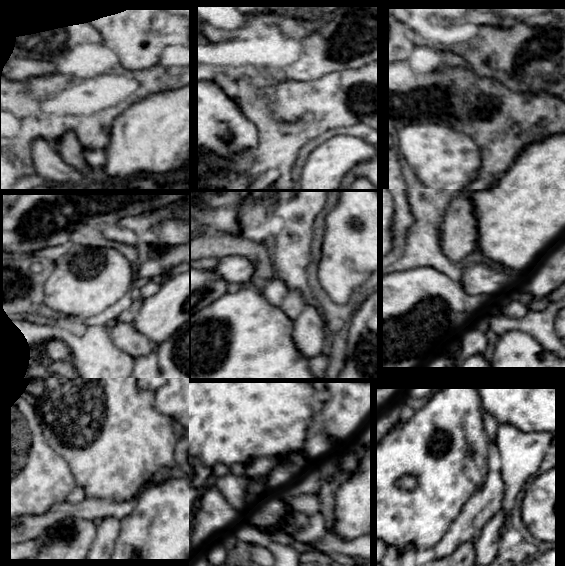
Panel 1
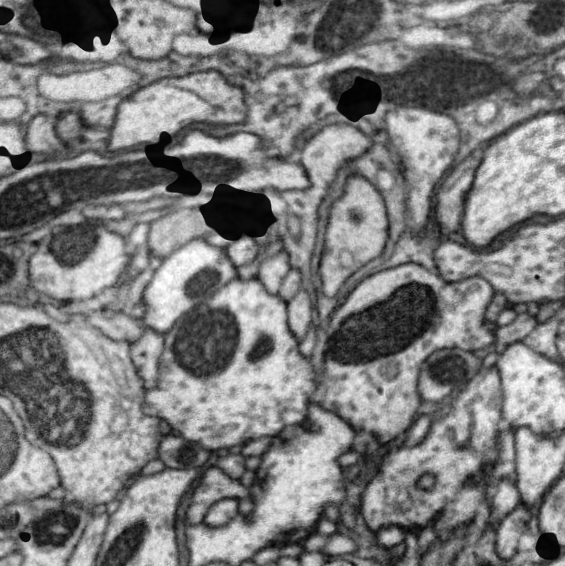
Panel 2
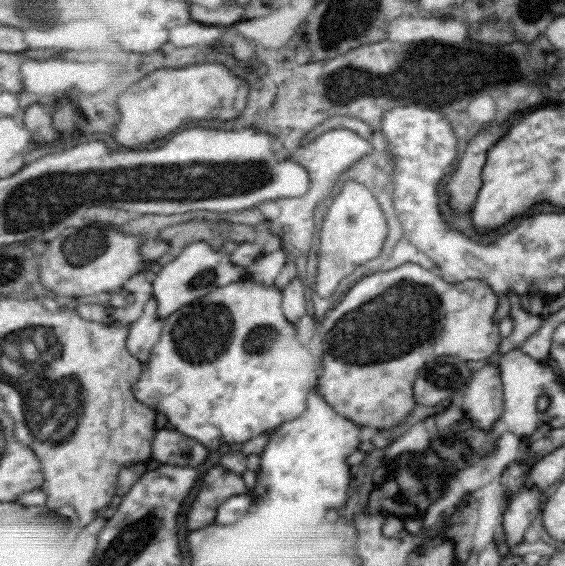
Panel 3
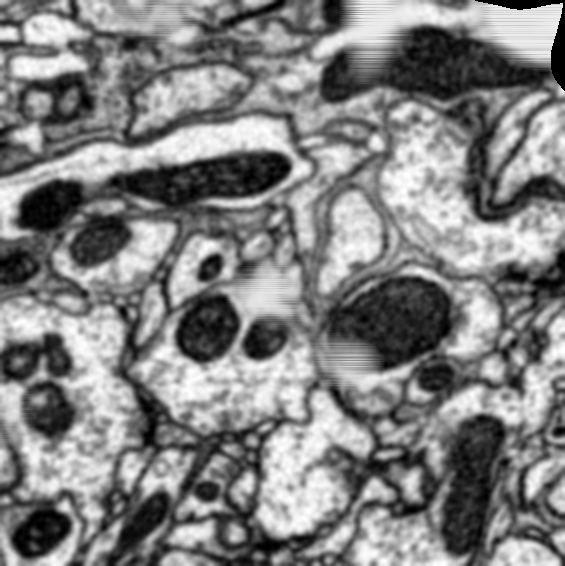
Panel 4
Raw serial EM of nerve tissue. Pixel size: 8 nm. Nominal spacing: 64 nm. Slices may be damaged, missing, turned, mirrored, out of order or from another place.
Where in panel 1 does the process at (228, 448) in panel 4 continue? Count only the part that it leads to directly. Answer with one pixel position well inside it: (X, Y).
(233, 489)

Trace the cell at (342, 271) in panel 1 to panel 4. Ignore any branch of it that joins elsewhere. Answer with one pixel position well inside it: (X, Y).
(356, 229)

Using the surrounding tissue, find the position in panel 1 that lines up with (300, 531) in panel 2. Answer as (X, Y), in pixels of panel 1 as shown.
(275, 524)

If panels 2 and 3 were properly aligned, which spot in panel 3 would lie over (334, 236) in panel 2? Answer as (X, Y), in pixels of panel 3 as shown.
(324, 238)

